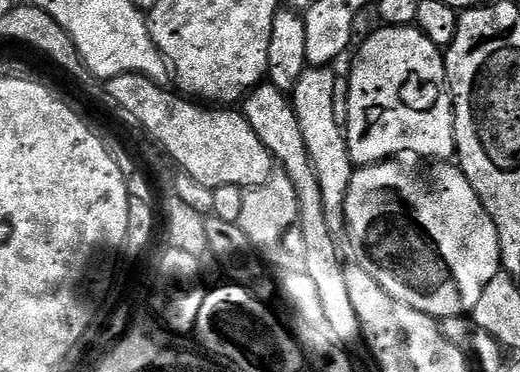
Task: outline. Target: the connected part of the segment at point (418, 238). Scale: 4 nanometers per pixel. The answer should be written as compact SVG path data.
M388 160L377 162L374 166L360 166L351 175L343 216L345 219L345 234L351 237L351 246L355 249L356 256L359 257L356 258L358 265L366 266L372 271L378 272L379 282L384 290L389 292L389 296L393 296L397 301L409 304L429 316L442 320L444 318L458 318L470 315L472 308L474 308L481 296L481 292L485 292L485 284L489 284L489 280L493 280L493 276L497 276L501 272L497 228L493 224L489 212L485 212L477 192L473 192L473 184L469 184L469 180L463 175L458 165L440 165L443 167L436 172L435 183L432 186L426 186L425 183L418 182L409 171L403 170L401 163L402 161L399 160Z

